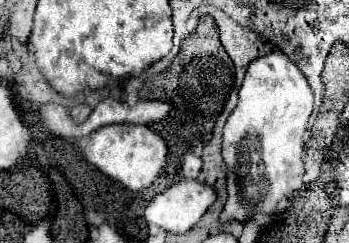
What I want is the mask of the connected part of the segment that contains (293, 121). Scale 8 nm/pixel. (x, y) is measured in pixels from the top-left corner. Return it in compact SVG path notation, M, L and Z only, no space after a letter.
M280 50L270 52L266 56L258 56L250 62L246 70L246 78L238 92L238 104L234 112L228 116L224 126L224 140L222 140L222 156L228 166L228 202L220 214L222 222L228 220L250 220L256 212L262 212L264 220L268 220L278 204L288 198L288 178L304 174L302 162L302 136L308 126L308 118L312 114L312 88L302 76L300 68Z

